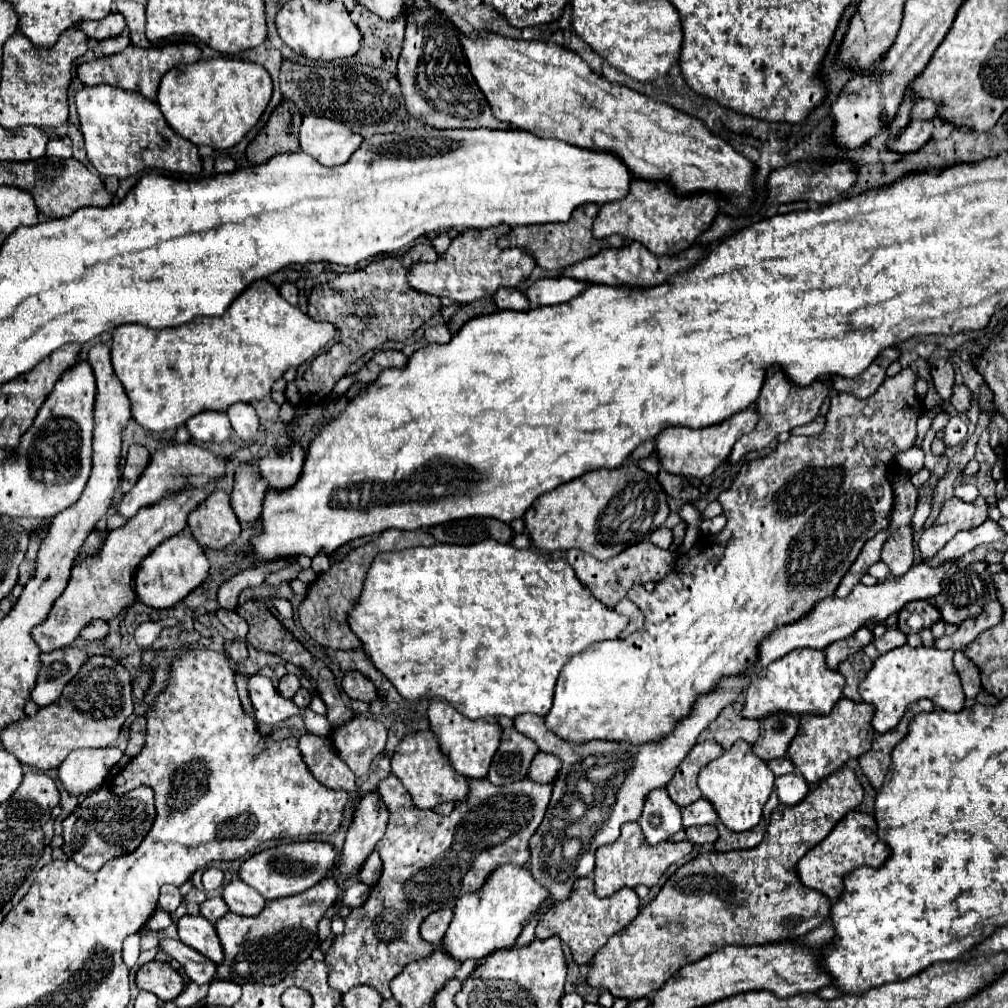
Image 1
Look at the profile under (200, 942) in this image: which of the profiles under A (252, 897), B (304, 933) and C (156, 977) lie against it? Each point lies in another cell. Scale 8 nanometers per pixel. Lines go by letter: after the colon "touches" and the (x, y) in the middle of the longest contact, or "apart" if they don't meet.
A: apart
B: touches (220, 943)
C: apart

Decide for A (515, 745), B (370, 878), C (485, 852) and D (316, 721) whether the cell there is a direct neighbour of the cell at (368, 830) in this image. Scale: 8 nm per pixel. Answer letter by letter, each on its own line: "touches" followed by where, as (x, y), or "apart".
A: apart
B: touches (363, 861)
C: touches (387, 821)
D: apart

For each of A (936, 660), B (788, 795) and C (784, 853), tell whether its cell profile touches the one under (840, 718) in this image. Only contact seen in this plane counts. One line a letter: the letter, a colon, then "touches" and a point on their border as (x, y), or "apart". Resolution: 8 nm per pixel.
A: touches (872, 716)
B: touches (804, 778)
C: touches (828, 776)

